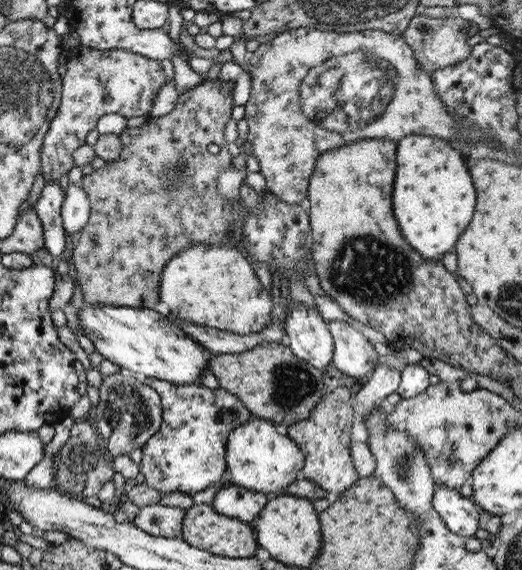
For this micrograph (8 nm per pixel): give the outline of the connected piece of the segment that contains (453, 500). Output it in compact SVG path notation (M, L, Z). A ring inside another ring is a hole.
M434 485L430 502L450 532L465 537L476 533L479 507L470 504L456 489Z

